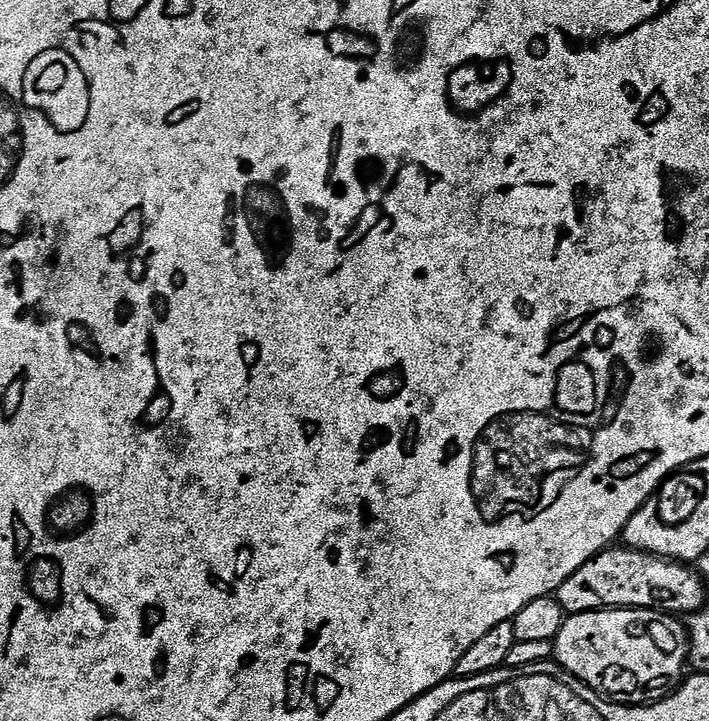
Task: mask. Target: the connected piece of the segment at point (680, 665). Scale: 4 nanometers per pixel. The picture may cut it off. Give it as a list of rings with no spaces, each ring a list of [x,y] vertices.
[[[609,608],[569,615],[554,641],[554,660],[594,691],[626,704],[650,704],[680,687],[690,664],[688,630],[675,615],[655,608]]]

